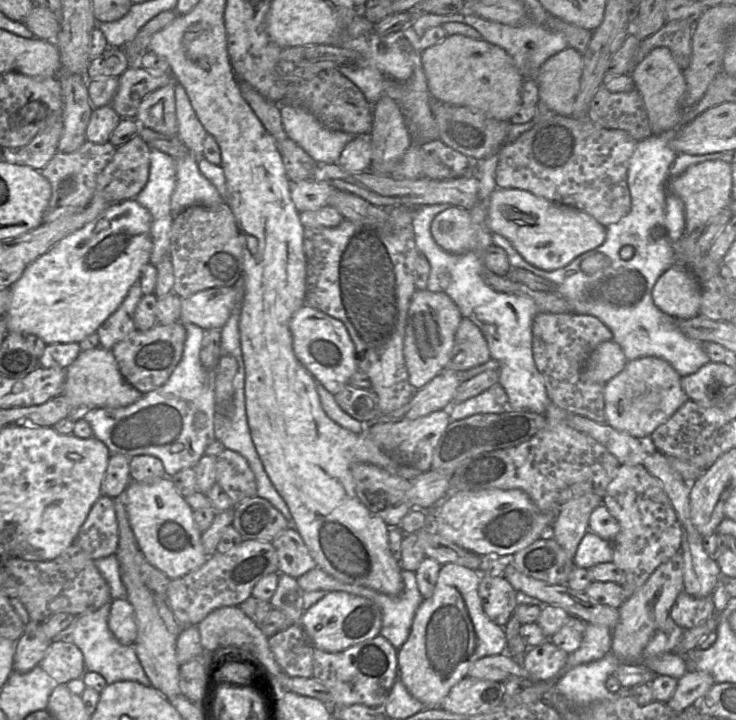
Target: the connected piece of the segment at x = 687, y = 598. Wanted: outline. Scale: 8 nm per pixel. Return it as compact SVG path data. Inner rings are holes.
M682 591L669 612L669 617L682 629L691 629L716 614L711 596L695 598Z

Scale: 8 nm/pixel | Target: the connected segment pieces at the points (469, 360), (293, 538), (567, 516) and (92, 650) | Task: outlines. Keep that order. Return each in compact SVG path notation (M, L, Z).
M462 317L445 369L463 371L483 364L490 358L488 343L479 327Z
M294 527L279 532L272 544L278 557L278 573L297 579L317 567L308 547Z
M594 491L573 497L564 503L552 524L549 534L573 558L578 544L588 529L591 512L602 503Z
M111 601L99 609L82 615L75 615L75 620L65 629L67 636L72 636L74 643L82 652L86 671L100 674L107 684L118 681L134 681L144 686L152 686L149 678L136 655L134 645L122 645L108 627Z

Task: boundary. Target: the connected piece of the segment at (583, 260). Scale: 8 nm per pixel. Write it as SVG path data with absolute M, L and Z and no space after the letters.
M673 128L659 135L652 134L636 143L627 170L631 210L618 222L606 227L605 240L597 248L582 253L564 267L542 270L528 263L504 236L491 233L491 241L492 245L501 247L506 252L511 268L522 268L553 282L556 285L556 294L565 299L571 312L595 316L603 322L611 331L612 340L621 347L628 361L648 356L657 357L667 361L683 377L695 373L711 361L703 350L702 343L684 335L677 325L679 319L661 311L652 299L652 289L656 281L675 263L674 245L665 226L665 206L668 172L677 155L672 142L678 132L679 129Z

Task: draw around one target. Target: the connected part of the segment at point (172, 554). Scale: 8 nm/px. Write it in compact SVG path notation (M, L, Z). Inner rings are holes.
M165 476L155 482L131 481L125 489L125 495L128 522L140 551L152 566L163 572L170 580L174 580L196 570L207 561L209 556L204 551L202 533L195 525L193 510L178 493L170 477Z

